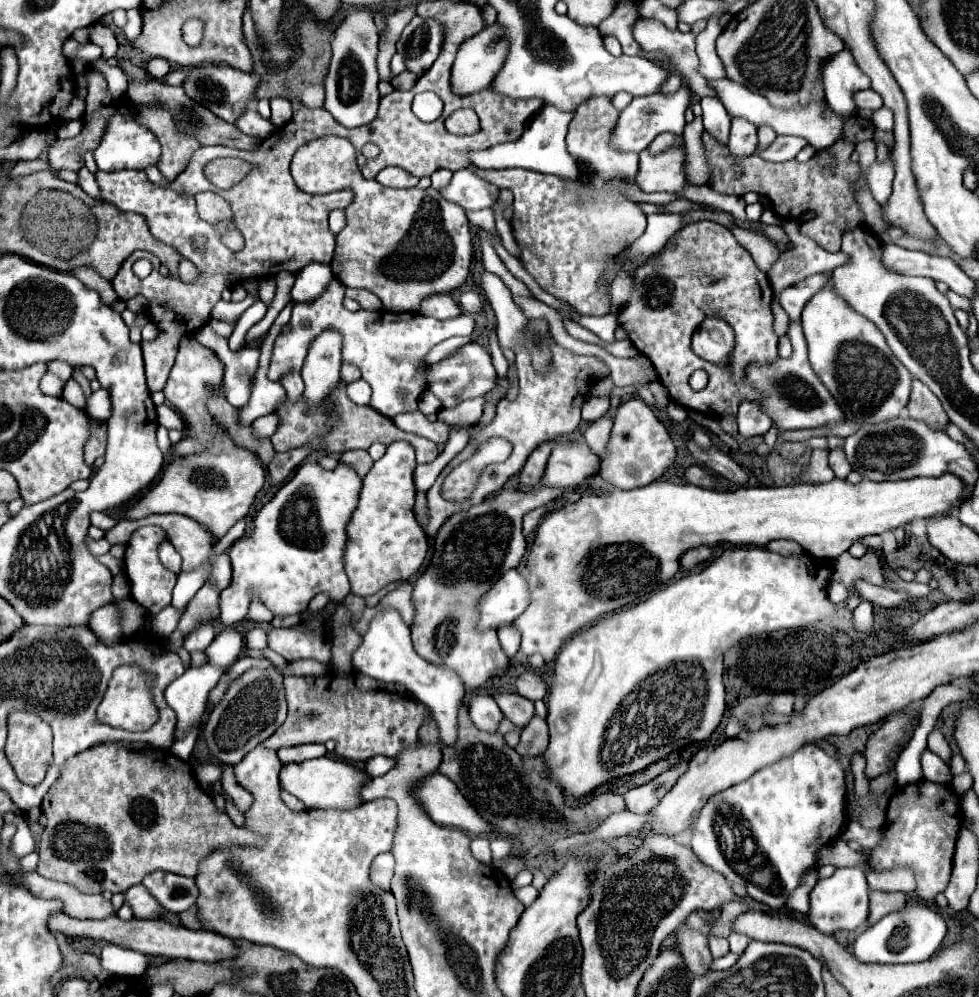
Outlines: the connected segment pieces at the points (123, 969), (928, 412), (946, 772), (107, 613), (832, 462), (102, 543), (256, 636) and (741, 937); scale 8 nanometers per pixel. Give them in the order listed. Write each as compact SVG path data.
M105 944L101 950L101 968L119 976L143 976L149 966L145 954L131 952L113 944Z
M913 380L907 412L913 420L921 420L929 428L935 428L935 430L945 430L945 426L949 424L949 418L943 412L943 406L939 404L937 396L933 396L933 392L919 380Z
M926 749L921 757L923 778L936 784L951 785L952 774L948 764L940 757Z
M103 606L99 610L95 610L91 614L91 620L89 620L89 628L103 640L107 642L107 645L113 645L119 642L123 637L123 633L119 630L119 624L117 624L117 618L119 618L119 612L115 606Z
M841 448L831 450L831 454L829 454L829 466L831 466L831 470L835 472L837 478L845 478L851 472L851 466L847 464L845 452Z
M85 538L85 544L87 544L87 550L91 552L91 554L95 554L95 556L99 556L99 554L107 554L109 552L109 548L111 548L111 544L103 538L103 540L93 540L93 538Z
M251 628L251 630L245 634L245 646L247 646L247 648L257 648L257 650L265 648L265 646L267 646L267 634L265 634L265 630L261 630L261 628Z
M731 932L729 934L729 944L731 944L731 952L735 954L743 954L747 944L749 944L749 938L745 934L737 934L737 932Z

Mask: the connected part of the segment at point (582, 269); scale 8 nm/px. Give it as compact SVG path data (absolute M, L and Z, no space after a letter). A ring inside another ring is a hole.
M469 164L469 168L497 188L513 192L511 230L519 246L519 260L541 290L561 298L563 302L567 300L569 306L585 316L609 314L611 296L609 290L601 286L601 278L605 276L607 262L645 232L647 220L641 216L637 204L609 188L593 190L589 186L533 170L483 170L473 164Z

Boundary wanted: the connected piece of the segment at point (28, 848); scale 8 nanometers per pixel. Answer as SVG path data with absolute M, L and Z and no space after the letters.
M7 813L4 816L4 821L17 826L17 832L13 836L13 842L11 842L11 852L15 856L19 856L19 858L23 858L29 852L33 852L35 850L35 840L33 840L33 834L31 834L25 818L23 816L15 816L13 813Z

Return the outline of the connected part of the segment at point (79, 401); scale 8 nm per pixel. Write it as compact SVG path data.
M73 378L67 382L67 386L65 386L65 390L63 390L63 398L65 398L69 404L73 404L75 408L85 410L85 394L83 394L81 386L79 386Z

